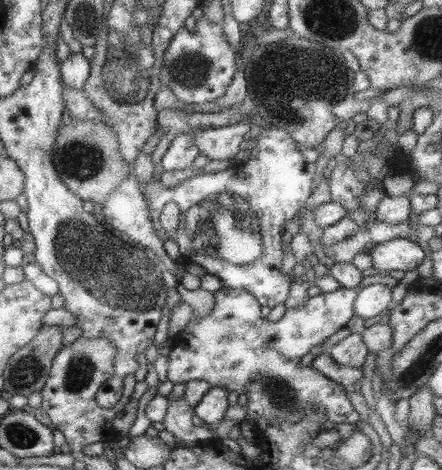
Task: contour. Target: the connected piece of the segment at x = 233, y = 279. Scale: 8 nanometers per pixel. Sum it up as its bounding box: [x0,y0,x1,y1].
[139,126,319,309]

